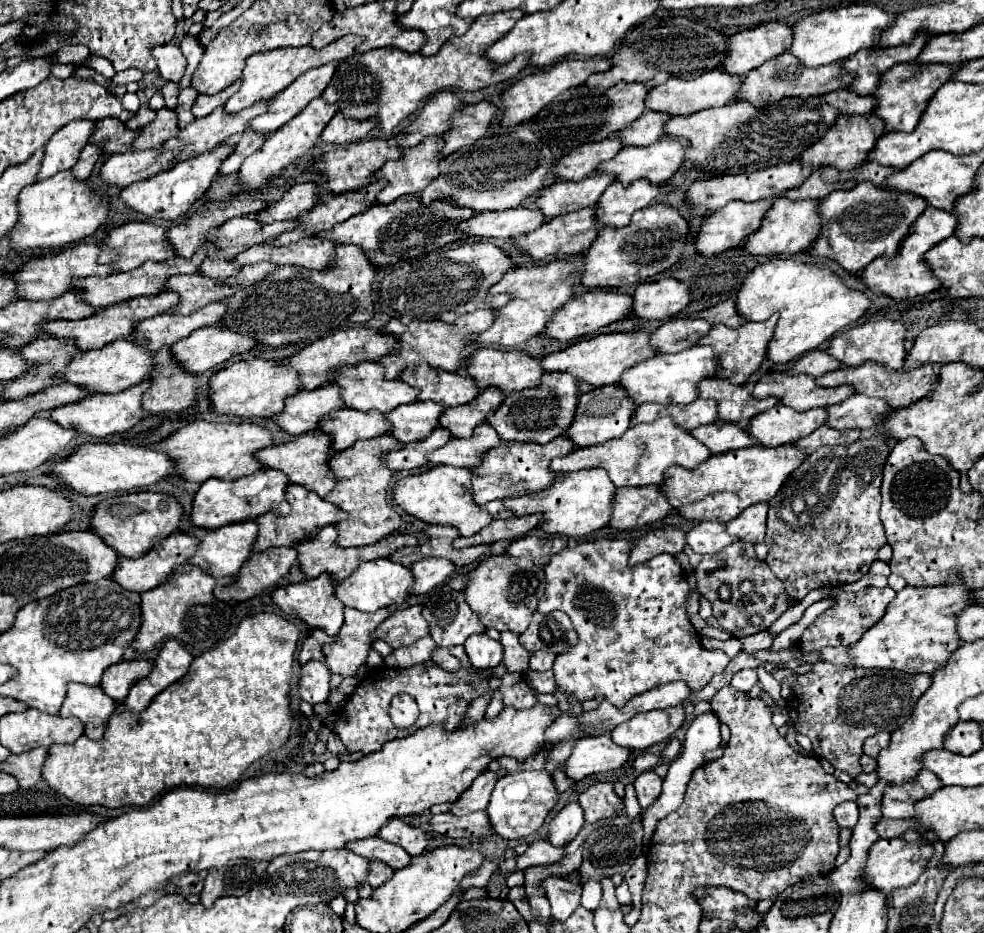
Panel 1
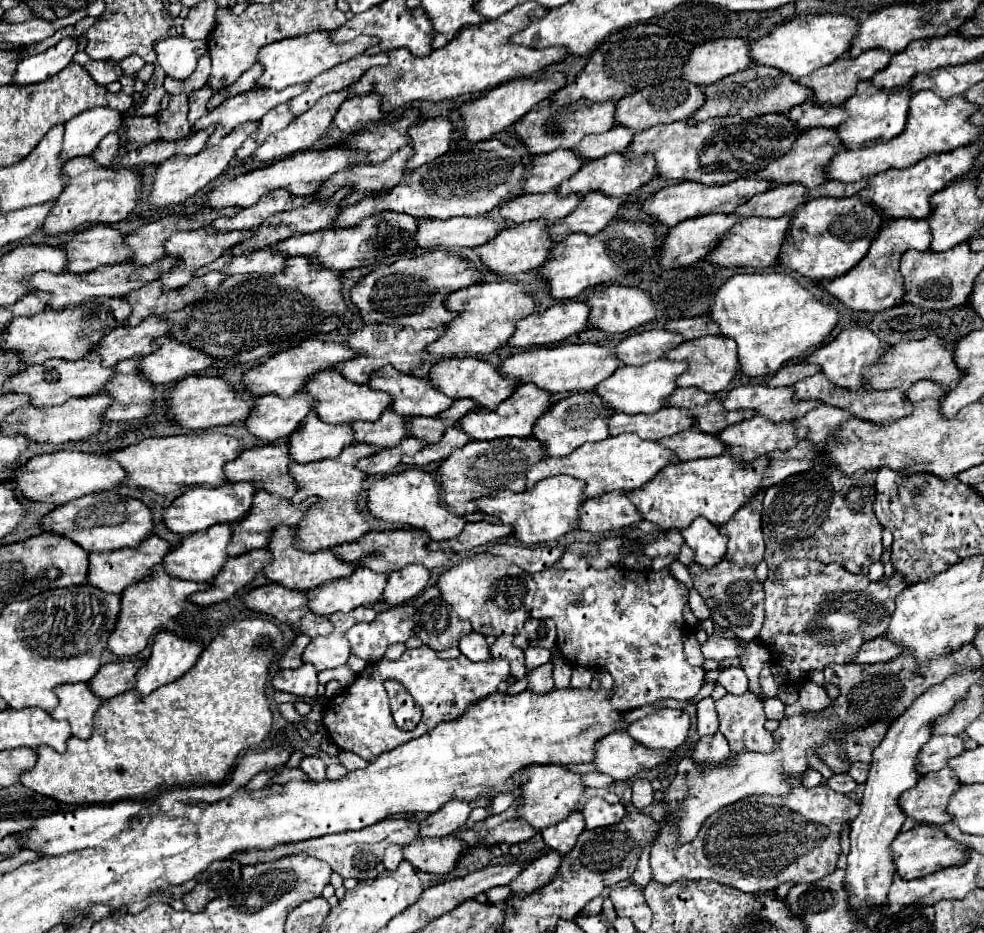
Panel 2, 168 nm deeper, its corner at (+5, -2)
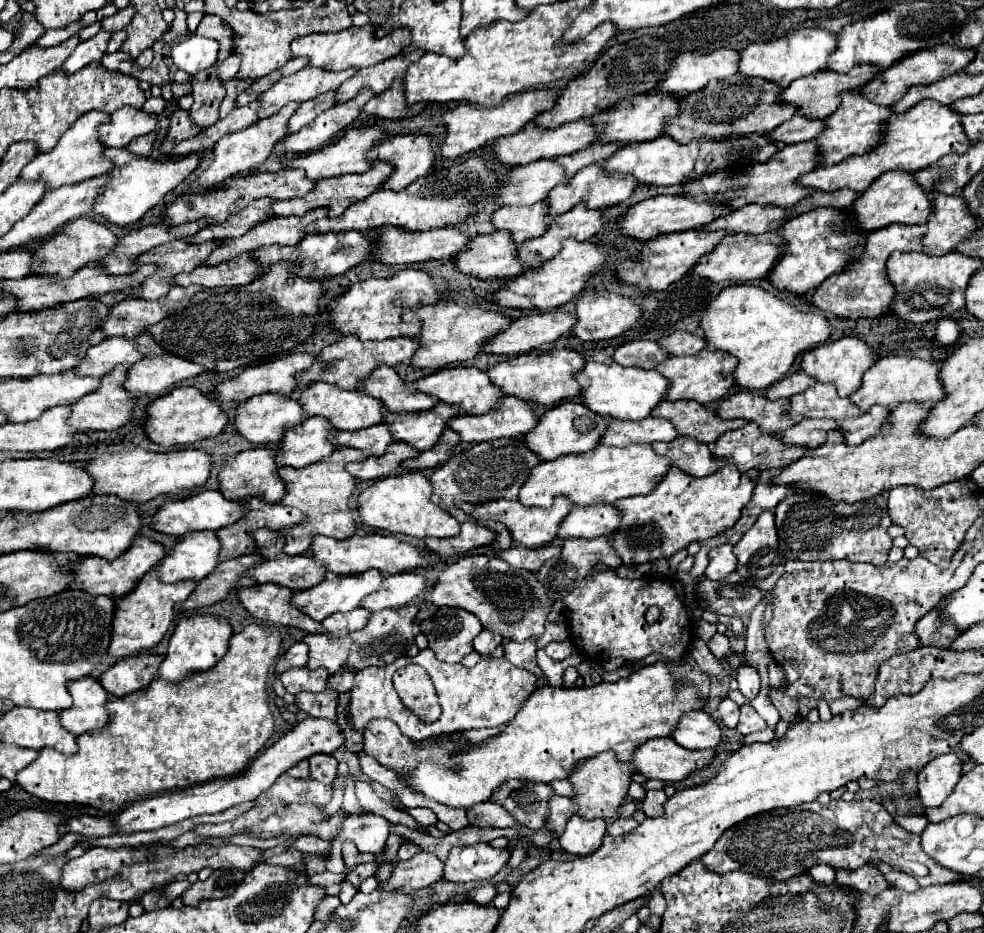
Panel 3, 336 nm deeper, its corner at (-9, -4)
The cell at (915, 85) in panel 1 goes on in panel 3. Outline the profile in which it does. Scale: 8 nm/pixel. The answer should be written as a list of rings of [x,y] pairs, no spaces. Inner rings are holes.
[[[843,92],[839,108],[825,118],[825,130],[815,138],[815,144],[819,144],[819,152],[823,152],[823,166],[839,164],[841,160],[853,156],[853,154],[865,154],[873,146],[879,144],[881,130],[885,118],[889,118],[893,112],[887,106],[879,106],[869,102],[857,92]]]

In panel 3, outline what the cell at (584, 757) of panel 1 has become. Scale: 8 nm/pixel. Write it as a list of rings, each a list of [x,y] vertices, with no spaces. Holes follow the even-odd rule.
[[[655,738],[635,750],[633,764],[647,778],[681,782],[695,770],[705,768],[715,756],[717,750],[687,750],[675,740]]]

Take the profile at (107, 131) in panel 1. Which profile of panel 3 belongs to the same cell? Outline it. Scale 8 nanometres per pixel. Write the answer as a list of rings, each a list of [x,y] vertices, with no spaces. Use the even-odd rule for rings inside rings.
[[[177,108],[177,110],[173,112],[173,116],[171,116],[169,134],[167,134],[167,138],[165,138],[163,146],[161,146],[161,152],[167,152],[167,154],[169,154],[177,142],[187,140],[187,138],[193,138],[193,136],[197,136],[199,132],[201,132],[201,128],[191,122],[189,112]]]

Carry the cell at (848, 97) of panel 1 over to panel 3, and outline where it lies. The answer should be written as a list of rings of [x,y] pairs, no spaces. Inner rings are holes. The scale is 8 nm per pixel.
[[[795,114],[791,120],[775,128],[769,136],[771,140],[775,140],[775,144],[797,144],[803,140],[813,140],[823,130],[825,124],[821,120],[803,120],[801,114]]]

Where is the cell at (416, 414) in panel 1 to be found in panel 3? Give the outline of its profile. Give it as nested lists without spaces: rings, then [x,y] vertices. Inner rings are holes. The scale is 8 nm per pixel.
[[[375,424],[369,428],[357,430],[357,432],[333,432],[331,434],[331,444],[357,448],[367,456],[369,454],[381,456],[391,442],[393,442],[393,438],[385,424]]]

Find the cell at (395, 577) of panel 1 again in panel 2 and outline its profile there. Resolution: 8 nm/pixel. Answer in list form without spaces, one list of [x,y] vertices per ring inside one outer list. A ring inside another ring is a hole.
[[[359,566],[347,578],[333,580],[309,590],[309,608],[315,614],[329,616],[333,612],[351,612],[357,606],[381,602],[387,576],[387,572],[377,574],[365,566]]]

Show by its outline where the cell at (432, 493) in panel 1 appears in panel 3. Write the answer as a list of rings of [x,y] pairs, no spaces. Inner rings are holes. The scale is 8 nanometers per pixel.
[[[407,472],[399,476],[387,476],[365,488],[357,498],[357,512],[365,526],[387,530],[393,534],[407,534],[413,538],[451,538],[459,534],[459,522],[435,506],[431,500],[431,484],[419,472]]]

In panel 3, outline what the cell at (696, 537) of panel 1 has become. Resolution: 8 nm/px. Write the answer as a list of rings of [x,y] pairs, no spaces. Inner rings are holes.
[[[721,544],[721,546],[715,546],[709,552],[709,566],[707,566],[705,576],[709,580],[723,580],[735,568],[737,568],[737,560],[735,560],[735,554],[733,554],[733,546]]]

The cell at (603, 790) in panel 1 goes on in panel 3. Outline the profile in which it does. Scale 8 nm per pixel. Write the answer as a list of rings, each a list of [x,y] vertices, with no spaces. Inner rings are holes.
[[[615,818],[615,822],[607,828],[607,834],[609,836],[625,836],[625,834],[629,834],[633,828],[637,826],[637,822],[635,822],[635,818]]]

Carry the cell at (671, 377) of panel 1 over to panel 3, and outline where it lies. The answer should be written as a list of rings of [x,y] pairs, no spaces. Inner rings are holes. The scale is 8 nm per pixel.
[[[587,362],[585,368],[575,374],[575,380],[581,386],[583,404],[591,412],[595,412],[603,418],[615,418],[615,420],[643,420],[643,418],[647,418],[649,412],[663,400],[663,394],[669,384],[655,370],[625,368],[615,362],[611,362],[611,364]]]

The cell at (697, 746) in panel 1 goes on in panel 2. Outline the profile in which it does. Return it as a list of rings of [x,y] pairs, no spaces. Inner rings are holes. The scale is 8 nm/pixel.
[[[703,698],[697,704],[697,732],[699,736],[709,736],[719,730],[719,720],[715,712],[713,698]]]

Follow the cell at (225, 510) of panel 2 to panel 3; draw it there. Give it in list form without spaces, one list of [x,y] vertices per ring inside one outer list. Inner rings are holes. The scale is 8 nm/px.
[[[203,490],[203,492],[193,494],[189,498],[183,498],[183,500],[165,502],[155,512],[149,526],[153,530],[157,530],[161,534],[169,534],[169,536],[183,536],[183,534],[195,532],[195,530],[219,530],[219,528],[235,524],[239,518],[243,518],[249,512],[249,508],[243,508],[243,506],[245,506],[243,502],[225,500],[219,490]]]

